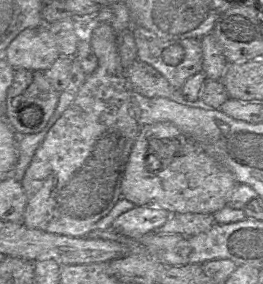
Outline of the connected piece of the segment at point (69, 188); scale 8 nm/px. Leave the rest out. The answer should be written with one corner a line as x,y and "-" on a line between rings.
106,23
92,28
86,35
98,59
96,70
88,75
74,101
50,128
37,148
21,181
27,196
22,222
30,229
58,235
87,237
94,224
106,216
121,196
121,184
130,152
140,130
132,115
134,94
129,88
125,69
117,50
117,34

